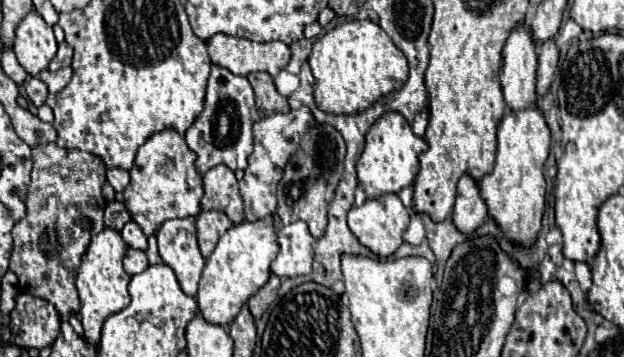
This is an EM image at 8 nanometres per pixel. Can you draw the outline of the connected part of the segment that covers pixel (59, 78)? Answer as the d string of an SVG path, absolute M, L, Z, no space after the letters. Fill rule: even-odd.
M62 67L60 71L56 73L50 73L50 71L42 71L40 73L40 79L48 85L48 91L50 93L60 93L72 79L72 69L70 67Z

